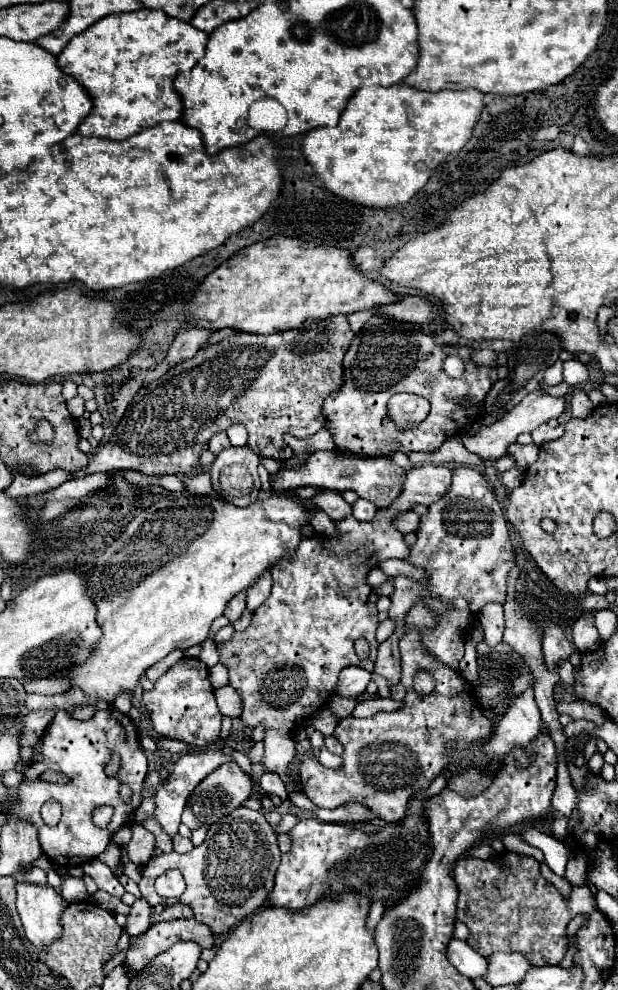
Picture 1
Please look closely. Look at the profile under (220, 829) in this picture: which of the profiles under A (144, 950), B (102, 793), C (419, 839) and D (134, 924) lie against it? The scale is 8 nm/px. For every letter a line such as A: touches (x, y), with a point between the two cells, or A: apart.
A: touches (205, 925)
B: apart
C: touches (274, 877)
D: touches (147, 902)

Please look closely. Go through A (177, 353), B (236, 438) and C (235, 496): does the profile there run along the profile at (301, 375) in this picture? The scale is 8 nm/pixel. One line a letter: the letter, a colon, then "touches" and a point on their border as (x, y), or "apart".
A: touches (186, 359)
B: touches (244, 426)
C: touches (252, 451)

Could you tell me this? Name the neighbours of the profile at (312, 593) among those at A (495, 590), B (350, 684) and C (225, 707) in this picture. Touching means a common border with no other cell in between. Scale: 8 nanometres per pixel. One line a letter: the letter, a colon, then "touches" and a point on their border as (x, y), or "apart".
A: touches (447, 490)
B: touches (346, 667)
C: touches (239, 695)

